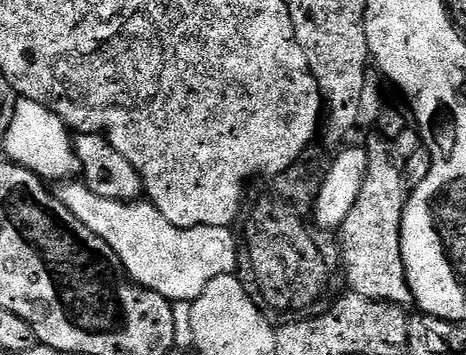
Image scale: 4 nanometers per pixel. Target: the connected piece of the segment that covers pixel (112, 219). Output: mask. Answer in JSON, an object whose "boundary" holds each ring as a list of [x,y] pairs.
{"boundary":[[[72,178],[61,183],[54,192],[57,198],[66,206],[74,218],[78,218],[94,234],[106,242],[106,246],[114,250],[124,267],[124,275],[133,283],[154,290],[173,302],[191,302],[200,297],[202,290],[219,276],[235,273],[238,268],[238,236],[232,228],[222,226],[194,226],[193,228],[179,228],[166,218],[150,202],[129,202],[126,200],[111,200],[102,198],[102,194],[94,194],[87,184]]]}

